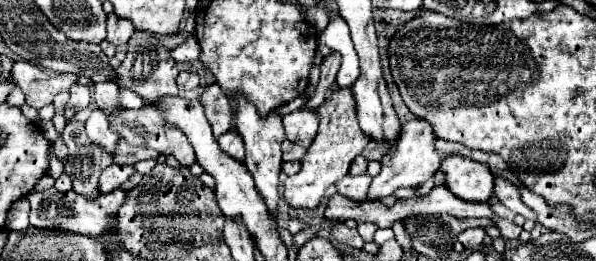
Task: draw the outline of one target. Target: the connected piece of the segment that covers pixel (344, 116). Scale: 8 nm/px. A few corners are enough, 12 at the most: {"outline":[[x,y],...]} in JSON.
{"outline":[[351,87],[319,107],[301,171],[283,181],[291,207],[315,209],[369,143]]}

